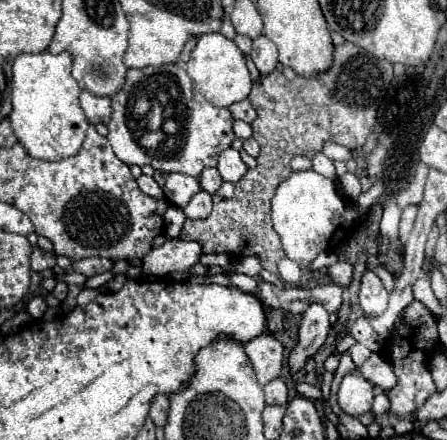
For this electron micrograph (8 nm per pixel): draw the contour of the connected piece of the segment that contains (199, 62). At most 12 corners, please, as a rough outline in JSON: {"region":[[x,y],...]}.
{"region":[[222,34],[198,36],[186,72],[220,108],[248,98],[246,56]]}

